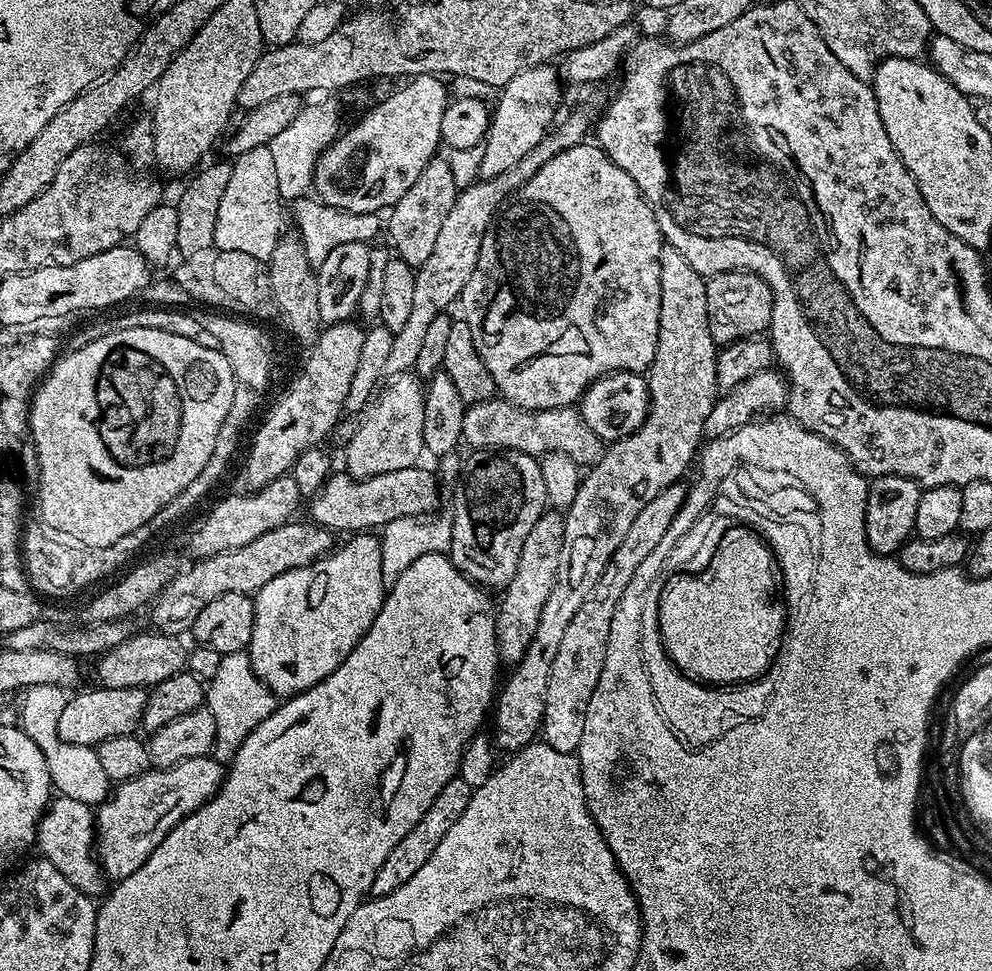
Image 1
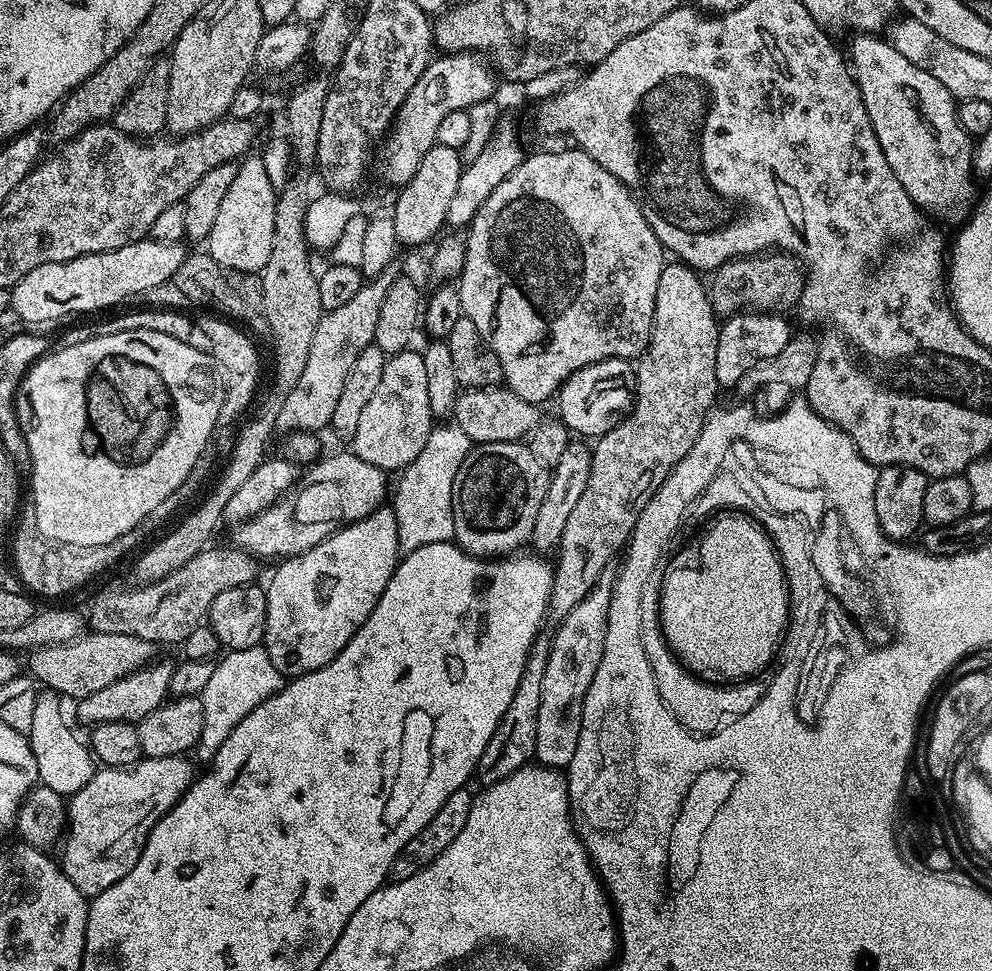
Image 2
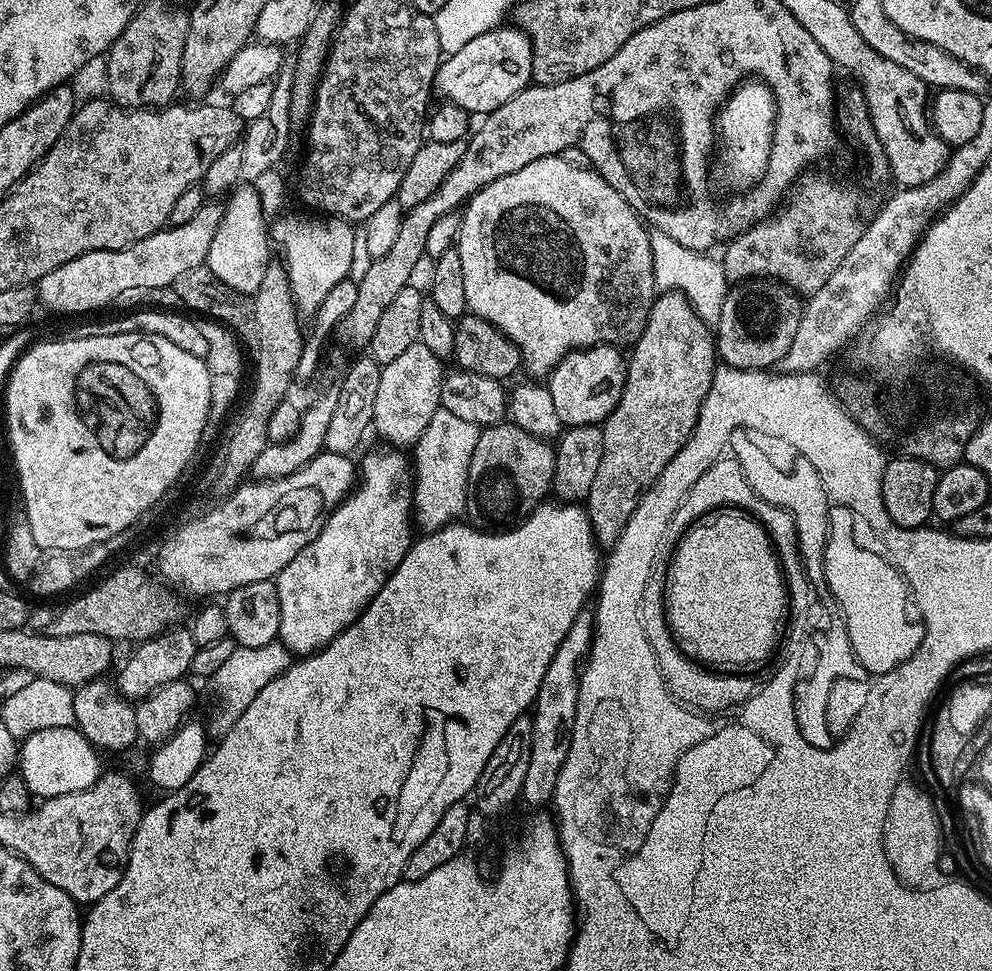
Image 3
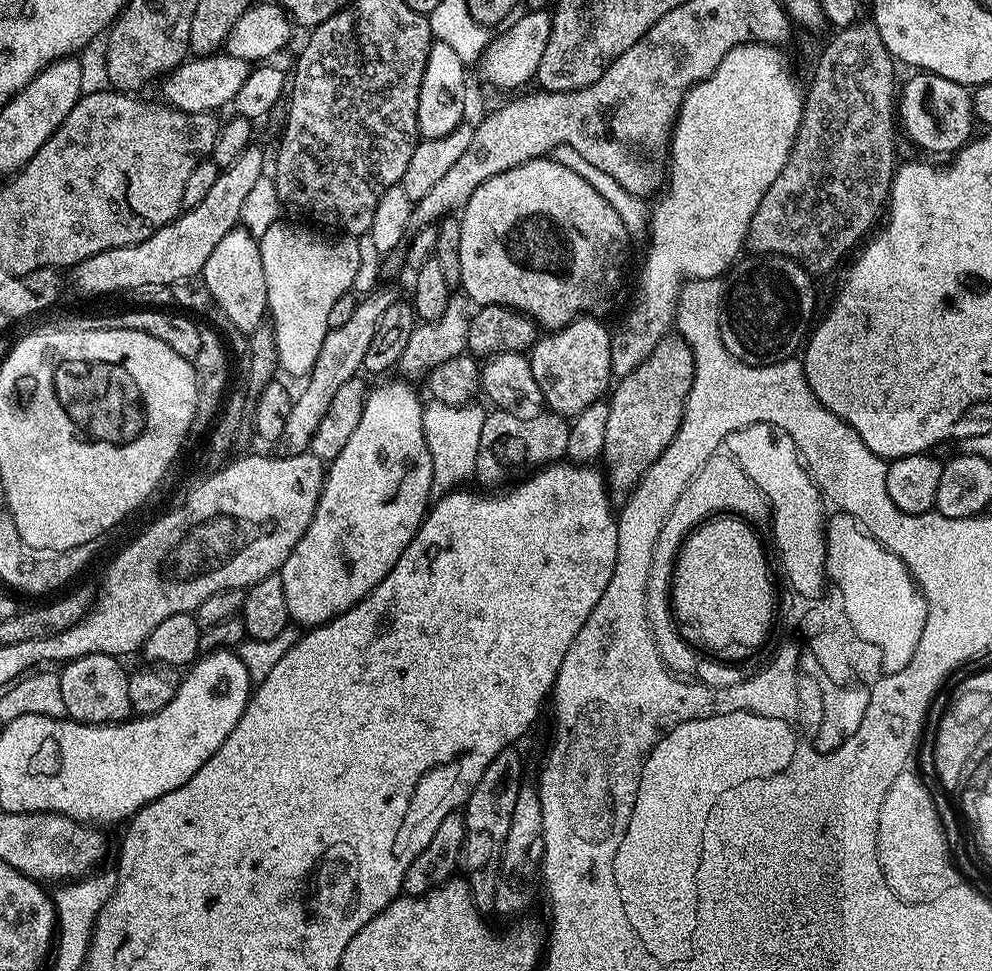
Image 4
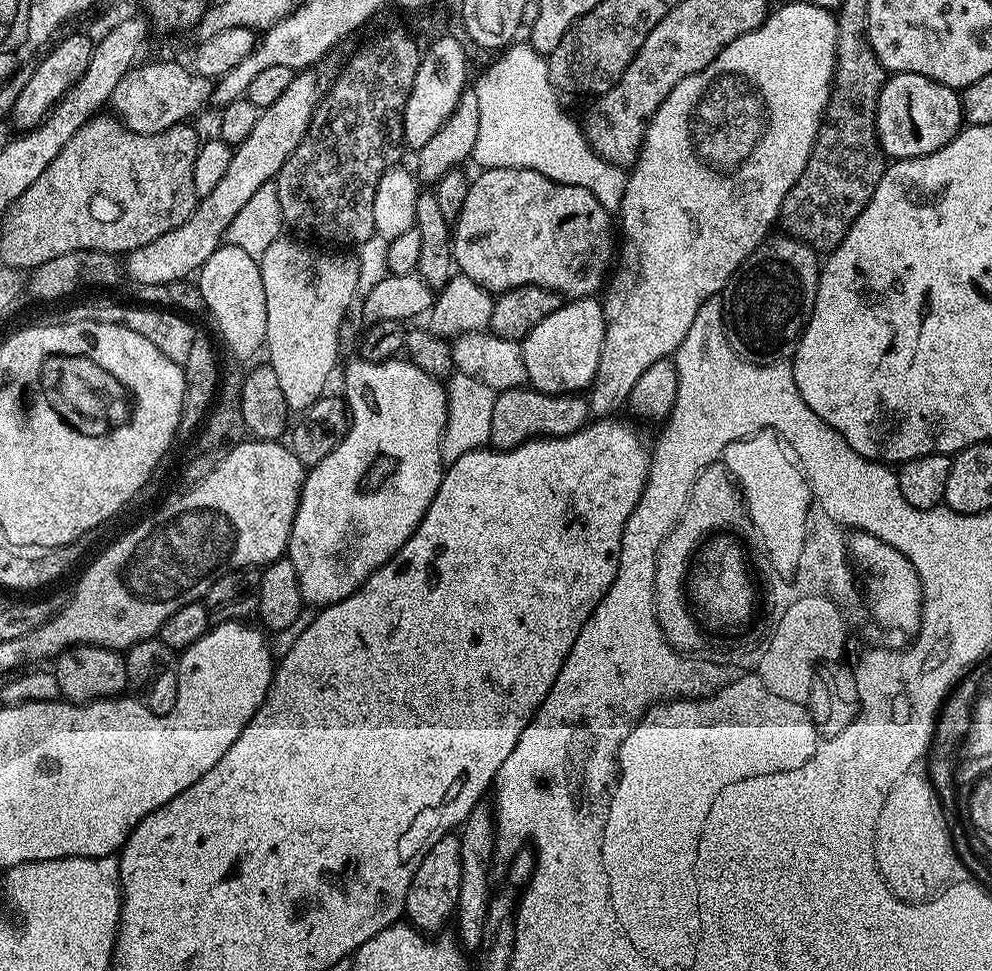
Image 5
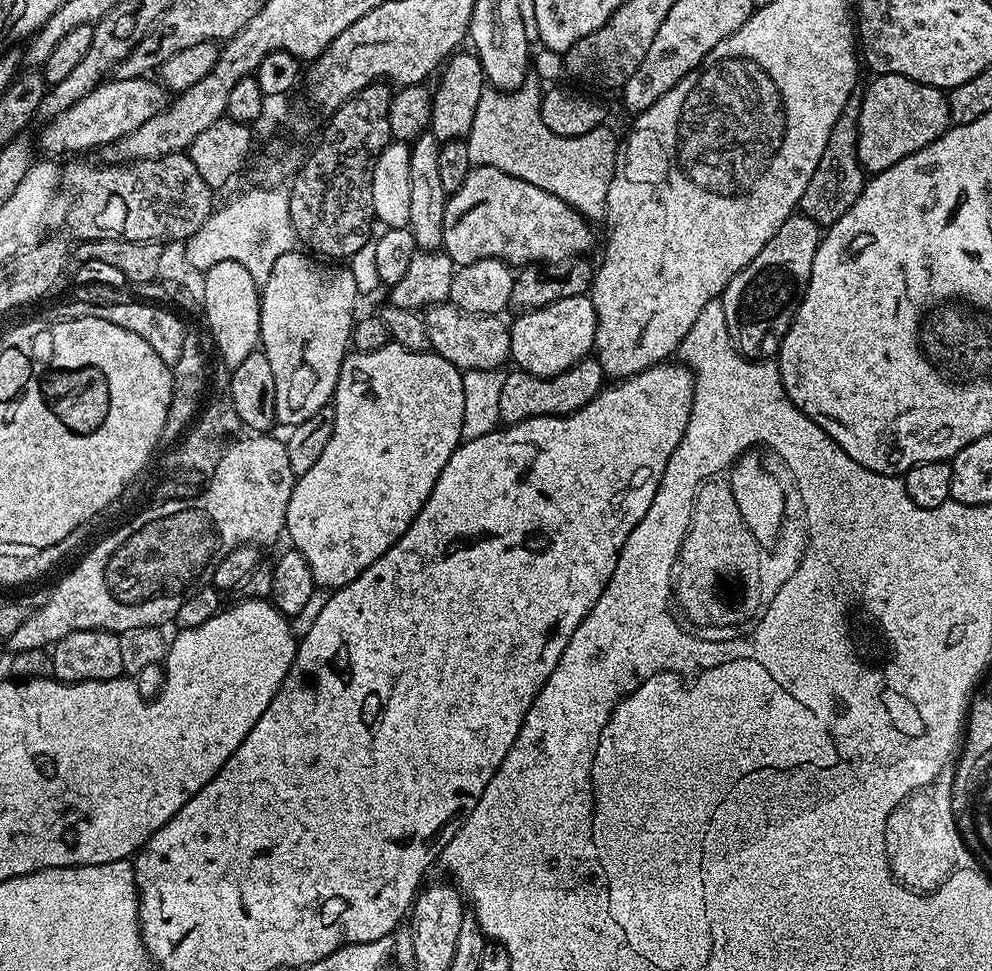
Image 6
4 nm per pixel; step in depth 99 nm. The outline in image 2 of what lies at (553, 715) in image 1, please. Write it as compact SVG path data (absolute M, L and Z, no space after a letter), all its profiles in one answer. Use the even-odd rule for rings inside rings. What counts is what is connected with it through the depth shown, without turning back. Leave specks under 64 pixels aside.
M615 563L608 564L598 574L598 582L559 621L556 628L556 637L551 637L550 658L546 662L546 678L542 678L542 702L538 705L538 734L536 735L535 759L546 768L557 770L567 769L568 764L574 758L574 750L578 750L578 734L582 730L582 706L586 702L586 690L590 690L590 682L594 682L594 674L598 670L598 662L602 662L602 654L606 646L606 622L610 614L610 598L614 594L614 582L618 568Z

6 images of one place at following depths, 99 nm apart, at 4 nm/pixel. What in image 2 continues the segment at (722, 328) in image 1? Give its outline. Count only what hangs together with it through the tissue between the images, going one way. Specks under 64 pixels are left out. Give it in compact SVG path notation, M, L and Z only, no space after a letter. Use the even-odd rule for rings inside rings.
M772 250L767 254L728 260L721 268L715 269L711 276L708 296L712 299L712 309L717 317L727 318L749 310L780 314L785 311L783 308L795 309L804 289L806 272L796 257Z

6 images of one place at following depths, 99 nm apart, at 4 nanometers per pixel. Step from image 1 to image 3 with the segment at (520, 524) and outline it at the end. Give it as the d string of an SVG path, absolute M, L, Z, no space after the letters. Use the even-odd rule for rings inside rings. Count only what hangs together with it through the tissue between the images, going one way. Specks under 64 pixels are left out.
M511 422L492 424L481 431L468 471L466 516L473 525L504 530L525 520L552 492L556 453L553 445L539 440Z

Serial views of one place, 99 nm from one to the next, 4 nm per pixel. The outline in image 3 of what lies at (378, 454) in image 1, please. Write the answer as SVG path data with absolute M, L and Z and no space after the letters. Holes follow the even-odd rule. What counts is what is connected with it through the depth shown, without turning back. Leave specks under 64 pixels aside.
M416 343L409 348L399 358L394 358L394 362L383 365L378 378L378 398L374 401L374 418L372 428L374 432L384 439L385 445L399 448L401 450L411 449L422 438L422 430L430 426L430 418L440 409L440 387L446 375L446 368L443 368L441 357L435 356L430 350L430 346Z

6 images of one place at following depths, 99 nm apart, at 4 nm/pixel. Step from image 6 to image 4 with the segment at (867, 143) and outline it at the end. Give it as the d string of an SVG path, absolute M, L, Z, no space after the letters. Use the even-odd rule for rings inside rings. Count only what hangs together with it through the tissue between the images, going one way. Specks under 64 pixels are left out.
M923 70L903 81L898 92L898 124L924 152L948 152L956 154L973 139L972 92L950 78L942 78L933 72Z

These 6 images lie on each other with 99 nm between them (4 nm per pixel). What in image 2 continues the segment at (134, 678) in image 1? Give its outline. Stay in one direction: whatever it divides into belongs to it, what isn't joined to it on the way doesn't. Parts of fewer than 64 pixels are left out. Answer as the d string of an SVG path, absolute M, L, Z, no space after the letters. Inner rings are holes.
M89 631L65 644L34 648L27 653L26 668L46 687L61 692L56 694L61 697L73 696L73 701L79 702L90 694L98 694L98 690L110 686L110 682L118 682L118 678L126 678L153 663L158 656L156 652L158 645L146 642L146 638L134 638L134 634L102 634Z

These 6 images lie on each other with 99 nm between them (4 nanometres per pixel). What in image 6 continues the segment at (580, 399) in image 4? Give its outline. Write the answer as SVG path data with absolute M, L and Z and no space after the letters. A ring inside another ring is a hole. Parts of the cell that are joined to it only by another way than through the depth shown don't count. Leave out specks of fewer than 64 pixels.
M591 295L558 298L558 302L550 302L546 306L536 308L533 312L520 312L517 317L516 321L511 321L508 333L510 334L510 360L519 371L529 372L535 376L562 374L593 351L596 342L596 315Z

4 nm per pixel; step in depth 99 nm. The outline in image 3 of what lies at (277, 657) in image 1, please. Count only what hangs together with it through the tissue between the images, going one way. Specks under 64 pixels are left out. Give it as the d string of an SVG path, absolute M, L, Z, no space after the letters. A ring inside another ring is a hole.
M388 446L388 456L396 456L400 464L368 464L367 454L359 457L358 487L331 512L318 538L298 550L275 578L280 611L278 640L293 657L320 652L337 632L347 630L414 543L414 464L399 448Z

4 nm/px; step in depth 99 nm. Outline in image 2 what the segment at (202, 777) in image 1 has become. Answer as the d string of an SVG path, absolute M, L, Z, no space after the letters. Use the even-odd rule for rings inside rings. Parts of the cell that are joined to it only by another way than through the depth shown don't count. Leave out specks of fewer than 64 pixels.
M167 756L166 758L142 758L130 766L113 768L100 766L93 771L86 786L82 786L82 790L72 793L66 804L68 822L62 837L64 849L61 850L60 856L58 855L58 863L66 878L70 878L74 886L78 886L78 890L84 897L91 898L102 894L107 888L114 886L114 882L130 874L134 862L138 862L142 854L150 830L154 830L158 821L184 797L184 793L192 785L193 761L189 760L184 756Z

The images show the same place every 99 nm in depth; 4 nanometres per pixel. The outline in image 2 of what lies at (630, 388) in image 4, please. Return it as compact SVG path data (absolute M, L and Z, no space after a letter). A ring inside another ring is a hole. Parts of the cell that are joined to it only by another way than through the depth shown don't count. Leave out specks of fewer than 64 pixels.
M668 262L665 263L664 269L662 270L662 278L658 278L658 298L654 302L654 326L650 334L650 342L648 343L648 349L645 350L643 356L639 357L638 363L635 365L636 398L632 402L632 411L616 427L595 441L594 447L592 448L590 482L586 482L586 490L582 493L582 498L578 498L578 506L574 506L569 520L566 521L566 530L562 534L558 545L560 568L558 564L554 572L552 593L550 594L550 602L548 603L553 617L556 615L556 618L562 618L566 614L570 614L570 610L574 610L574 606L578 606L578 602L582 602L582 598L586 598L586 594L590 594L594 582L598 582L598 574L602 574L604 567L613 563L617 559L621 549L627 545L628 539L632 536L632 531L637 528L636 523L640 517L640 512L646 506L646 502L650 502L650 498L656 493L658 486L662 486L662 482L666 482L666 474L670 474L670 470L674 470L674 466L678 466L678 462L682 462L682 458L686 458L686 454L690 454L690 446L694 446L694 442L698 442L698 434L702 430L702 426L706 422L709 412L717 407L718 400L716 400L716 392L718 393L718 385L716 375L714 374L714 358L718 354L720 324L718 323L716 311L712 309L712 299L708 296L708 288L706 287L705 281L703 284L696 276L699 275L693 269L689 268L687 264L683 262Z

